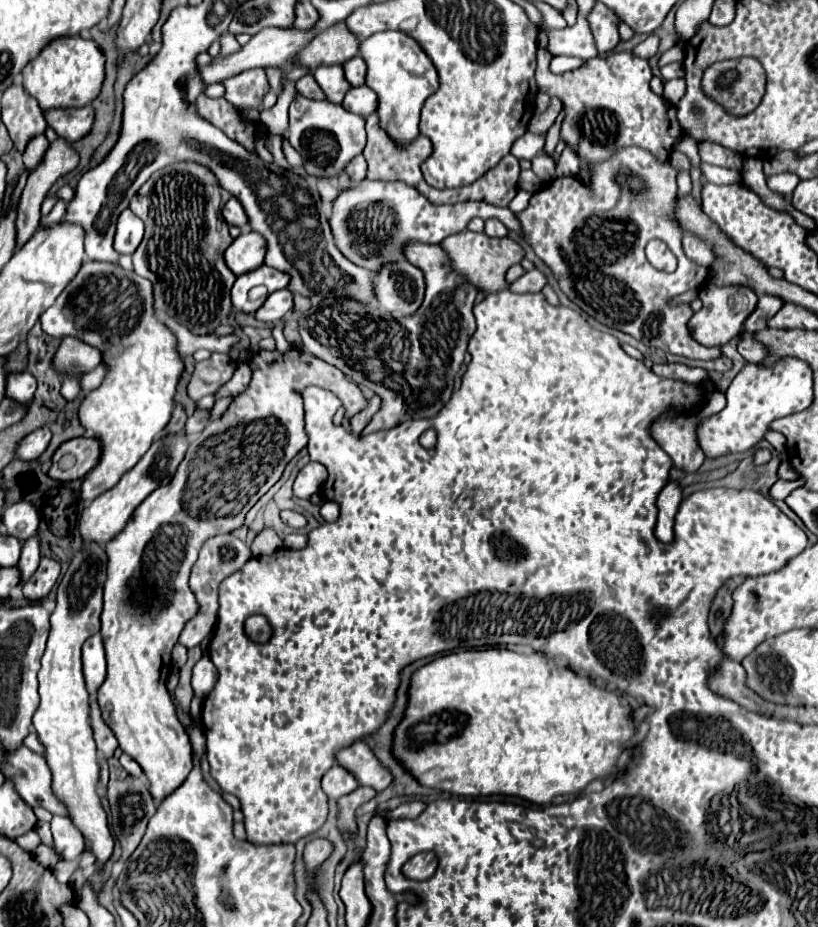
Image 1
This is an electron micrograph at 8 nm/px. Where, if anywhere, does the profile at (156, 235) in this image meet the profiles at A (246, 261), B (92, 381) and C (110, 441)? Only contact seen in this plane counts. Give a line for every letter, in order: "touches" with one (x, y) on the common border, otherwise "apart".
A: touches (225, 261)
B: apart
C: touches (152, 289)

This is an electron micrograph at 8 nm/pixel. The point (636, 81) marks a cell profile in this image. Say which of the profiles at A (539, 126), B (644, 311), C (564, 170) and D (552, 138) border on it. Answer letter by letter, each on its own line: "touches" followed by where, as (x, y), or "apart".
A: touches (559, 98)
B: touches (627, 147)
C: touches (577, 154)
D: touches (561, 125)

